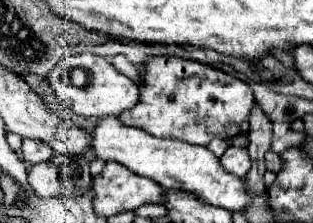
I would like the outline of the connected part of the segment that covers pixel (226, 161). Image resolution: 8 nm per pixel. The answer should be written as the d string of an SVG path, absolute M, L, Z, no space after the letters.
M227 148L225 154L221 156L221 166L225 168L225 172L241 178L251 168L251 160L249 160L247 150L243 150L243 148Z

